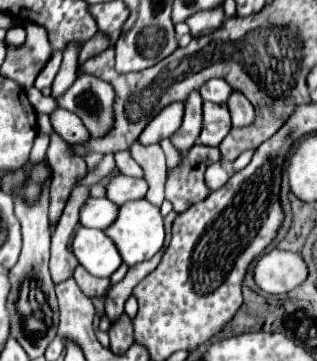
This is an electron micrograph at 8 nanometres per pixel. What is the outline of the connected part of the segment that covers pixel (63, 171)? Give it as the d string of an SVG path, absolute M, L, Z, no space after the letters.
M53 135L51 145L47 149L47 161L55 169L55 181L51 181L51 207L49 207L51 225L59 223L73 187L77 187L87 173L85 161L75 159L75 155L67 155L67 151L63 151L63 143L65 141L59 135Z

